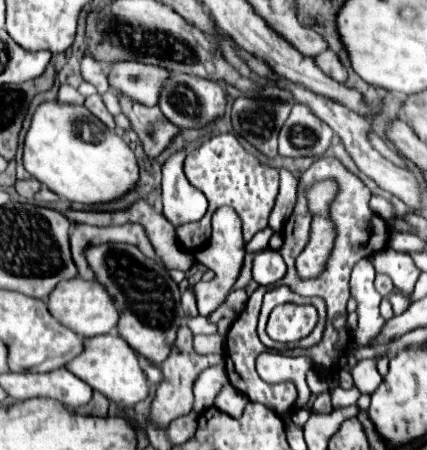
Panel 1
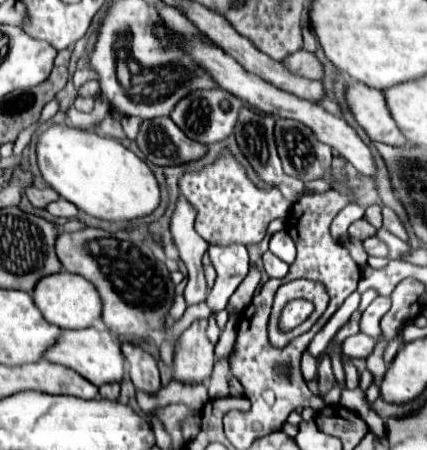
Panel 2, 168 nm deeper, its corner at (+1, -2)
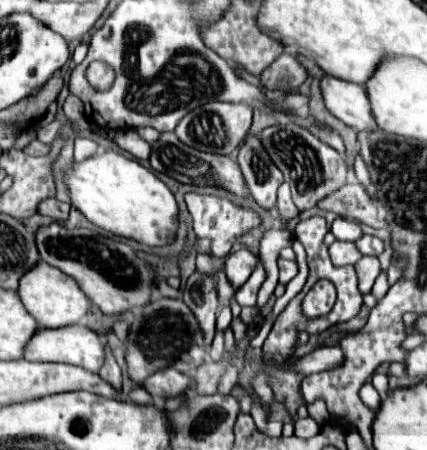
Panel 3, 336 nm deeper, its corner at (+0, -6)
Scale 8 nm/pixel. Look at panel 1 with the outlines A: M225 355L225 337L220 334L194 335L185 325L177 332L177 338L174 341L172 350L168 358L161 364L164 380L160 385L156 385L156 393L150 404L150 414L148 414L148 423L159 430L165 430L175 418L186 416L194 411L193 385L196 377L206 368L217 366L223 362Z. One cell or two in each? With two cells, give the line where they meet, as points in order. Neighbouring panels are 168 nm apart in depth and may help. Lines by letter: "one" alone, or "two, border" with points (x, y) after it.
A: two, border (193, 336), (192, 347), (198, 353), (216, 353), (223, 356)

